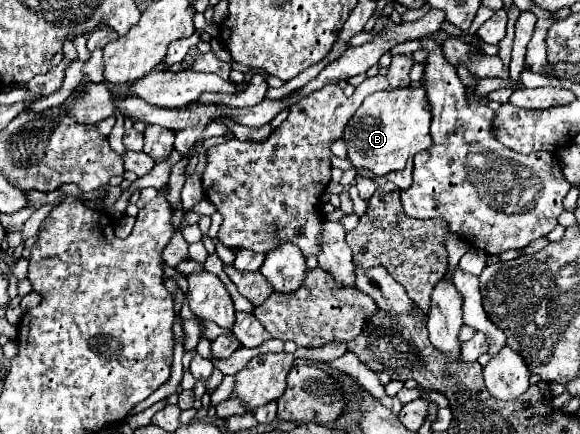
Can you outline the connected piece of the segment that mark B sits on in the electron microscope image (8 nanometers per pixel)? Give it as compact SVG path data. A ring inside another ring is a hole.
M403 87L373 93L347 123L343 139L353 167L367 167L375 175L403 169L409 157L429 147L429 105L423 89Z

